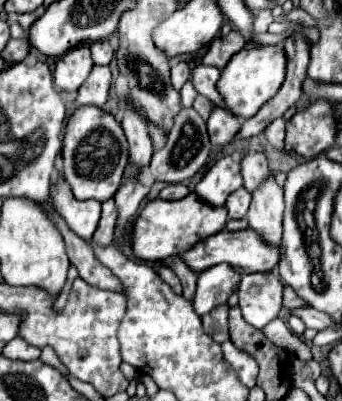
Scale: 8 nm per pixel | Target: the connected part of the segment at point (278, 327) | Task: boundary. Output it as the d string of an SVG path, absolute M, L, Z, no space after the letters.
M275 318L273 322L269 322L269 326L263 328L263 332L265 332L265 336L267 336L275 346L297 352L299 359L305 362L313 360L313 354L311 353L310 347L307 346L301 338L297 338L297 336L285 326L283 320Z

